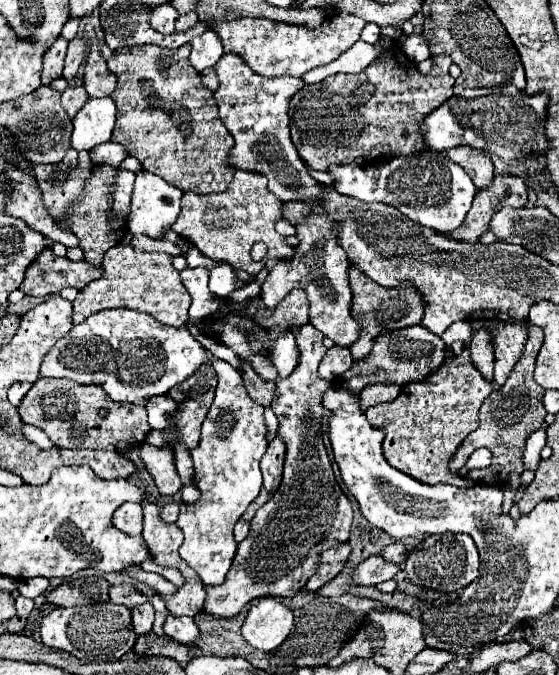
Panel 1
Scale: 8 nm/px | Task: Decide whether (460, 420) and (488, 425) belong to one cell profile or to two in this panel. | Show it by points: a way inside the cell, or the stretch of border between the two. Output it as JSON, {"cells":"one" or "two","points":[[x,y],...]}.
{"cells":"two","points":[[476,483],[462,479],[461,475],[453,474],[448,463],[461,445],[461,442],[478,428],[479,410],[487,396],[494,391]]}

